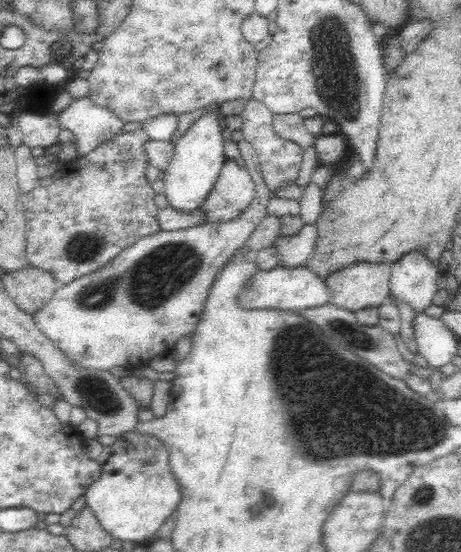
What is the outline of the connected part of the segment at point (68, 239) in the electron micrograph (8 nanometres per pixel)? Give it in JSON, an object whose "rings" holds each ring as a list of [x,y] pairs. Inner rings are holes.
{"rings":[[[142,129],[120,132],[84,158],[64,165],[60,174],[48,180],[39,179],[30,192],[23,193],[27,261],[32,267],[52,273],[57,288],[100,270],[137,240],[160,231],[157,221],[159,209],[154,203],[156,193],[144,177],[149,163],[142,144],[148,139]]]}

